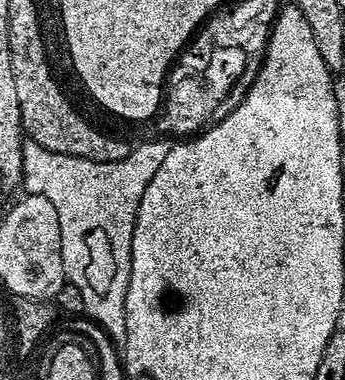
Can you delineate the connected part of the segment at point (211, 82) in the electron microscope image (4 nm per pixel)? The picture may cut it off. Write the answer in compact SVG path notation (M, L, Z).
M189 45L167 75L159 121L162 134L182 138L193 135L205 127L214 118L216 108L242 74L246 58L240 50L225 49L221 45Z

